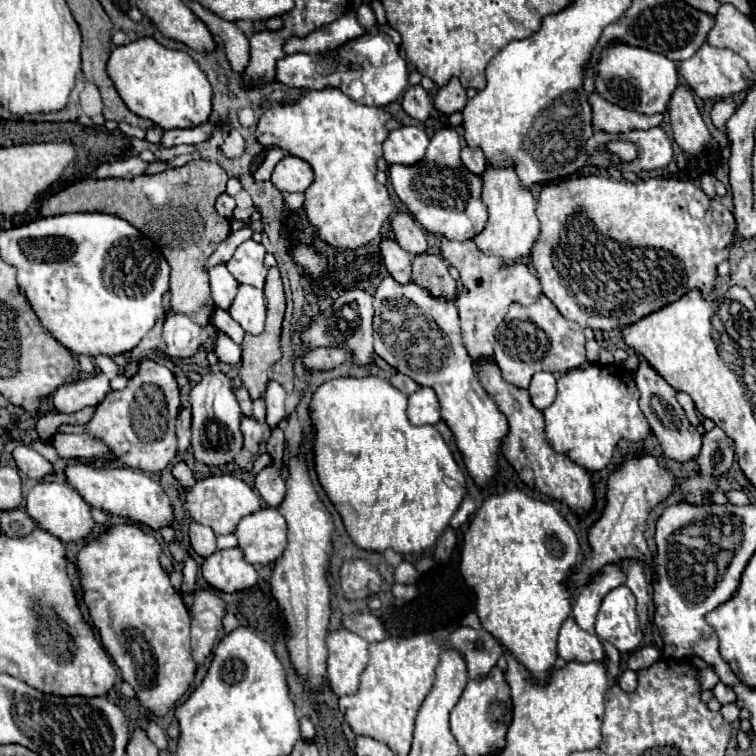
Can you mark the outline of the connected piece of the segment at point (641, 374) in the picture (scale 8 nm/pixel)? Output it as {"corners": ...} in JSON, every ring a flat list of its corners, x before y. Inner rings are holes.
{"corners":[[644,360,640,362,640,366,634,374,634,380,636,380,636,386,640,390,640,410,648,418,648,424,650,424,652,432,656,434,666,458,676,460,680,464,686,464,688,460,694,460,700,454,702,434,698,432,696,426,690,424,684,408,678,404,676,390]]}

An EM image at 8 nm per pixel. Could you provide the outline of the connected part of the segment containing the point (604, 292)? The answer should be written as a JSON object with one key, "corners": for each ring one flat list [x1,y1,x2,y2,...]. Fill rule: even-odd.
{"corners":[[570,176,560,182,548,182,542,186,542,192,538,196,538,220,540,220,540,236,536,238,536,244,532,246,532,264,540,276,544,296,548,296,560,314,564,318,576,320,582,328,590,326,592,330,614,330,622,328,626,324,638,322,640,318,660,310,662,306,682,298,688,290,700,288,704,292,710,292,716,284,718,272,716,264,728,258,728,252,732,250,732,238,734,238,734,216,728,208,720,204,718,198,708,198,698,186,684,180,662,180,662,178,650,178,650,180,638,180,638,182,618,182,606,176]]}

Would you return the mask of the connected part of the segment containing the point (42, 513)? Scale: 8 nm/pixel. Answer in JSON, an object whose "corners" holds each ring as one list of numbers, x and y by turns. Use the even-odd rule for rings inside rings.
{"corners":[[38,482,26,496,26,512,42,530,54,534,64,542,84,542,94,526,94,520,90,516,90,506,70,484]]}

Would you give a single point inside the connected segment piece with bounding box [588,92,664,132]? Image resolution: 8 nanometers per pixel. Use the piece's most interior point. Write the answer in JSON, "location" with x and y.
{"location":[608,117]}

